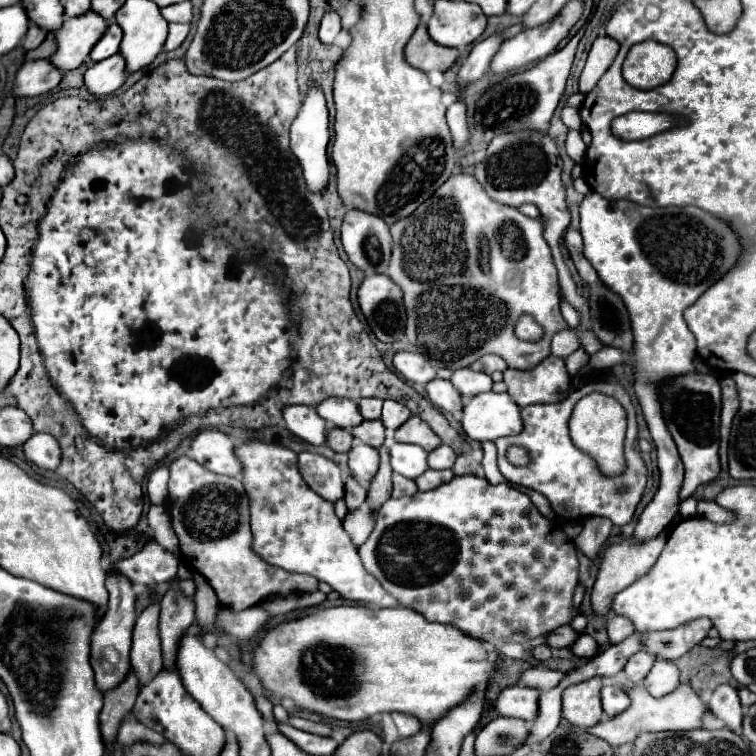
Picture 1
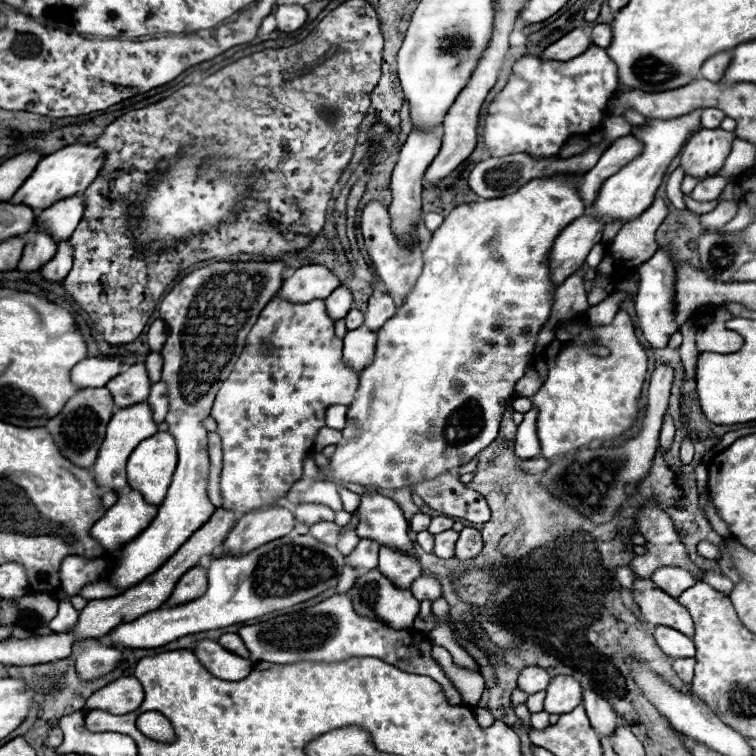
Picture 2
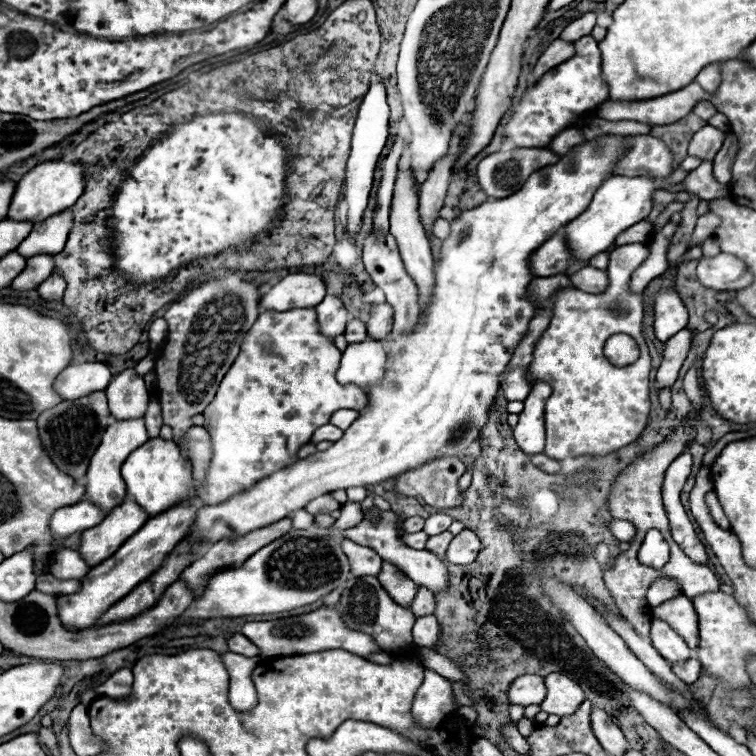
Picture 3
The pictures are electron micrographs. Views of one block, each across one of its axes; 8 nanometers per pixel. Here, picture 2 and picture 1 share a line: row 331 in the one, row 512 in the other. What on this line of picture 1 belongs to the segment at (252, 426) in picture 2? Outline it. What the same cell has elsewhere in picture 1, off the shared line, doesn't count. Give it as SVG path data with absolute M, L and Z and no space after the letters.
M250 440L236 446L236 456L244 466L242 484L250 496L254 550L268 560L268 564L328 582L332 590L340 592L346 600L382 606L388 592L384 592L380 582L366 572L358 550L352 546L342 522L334 514L334 504L312 492L302 480L296 468L296 454L276 444Z

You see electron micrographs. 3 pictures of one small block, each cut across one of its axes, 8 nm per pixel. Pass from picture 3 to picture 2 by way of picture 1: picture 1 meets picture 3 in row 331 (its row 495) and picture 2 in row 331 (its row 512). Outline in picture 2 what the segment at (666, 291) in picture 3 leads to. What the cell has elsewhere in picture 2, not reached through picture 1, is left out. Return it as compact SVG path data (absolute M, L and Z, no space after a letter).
M660 248L650 260L642 262L638 266L640 274L640 288L636 296L636 316L638 316L638 326L648 340L650 348L666 348L670 336L678 330L674 322L674 310L672 310L672 298L674 298L674 258L668 252L668 248Z

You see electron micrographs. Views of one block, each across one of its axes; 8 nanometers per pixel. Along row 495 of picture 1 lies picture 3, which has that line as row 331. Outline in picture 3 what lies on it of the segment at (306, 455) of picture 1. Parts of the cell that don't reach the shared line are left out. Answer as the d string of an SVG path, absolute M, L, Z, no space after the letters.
M326 296L314 310L318 316L318 328L322 336L336 340L340 334L344 334L348 324L348 312L342 306L340 298Z

